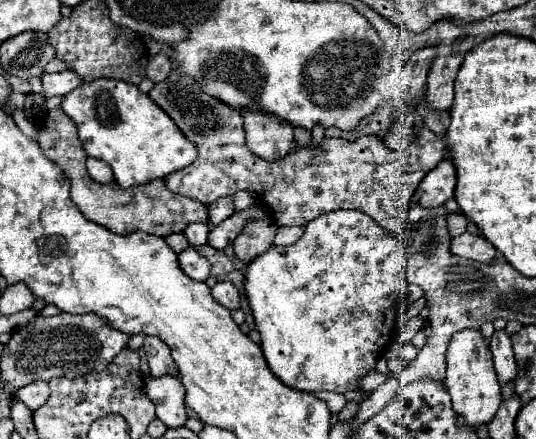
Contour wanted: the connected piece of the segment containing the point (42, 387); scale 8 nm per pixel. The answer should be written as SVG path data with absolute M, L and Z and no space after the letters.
M36 381L36 383L32 383L30 387L20 389L16 397L18 397L22 403L26 403L32 411L36 411L36 409L40 409L40 407L48 401L48 397L50 397L50 387L48 387L48 383L44 383L44 381Z

